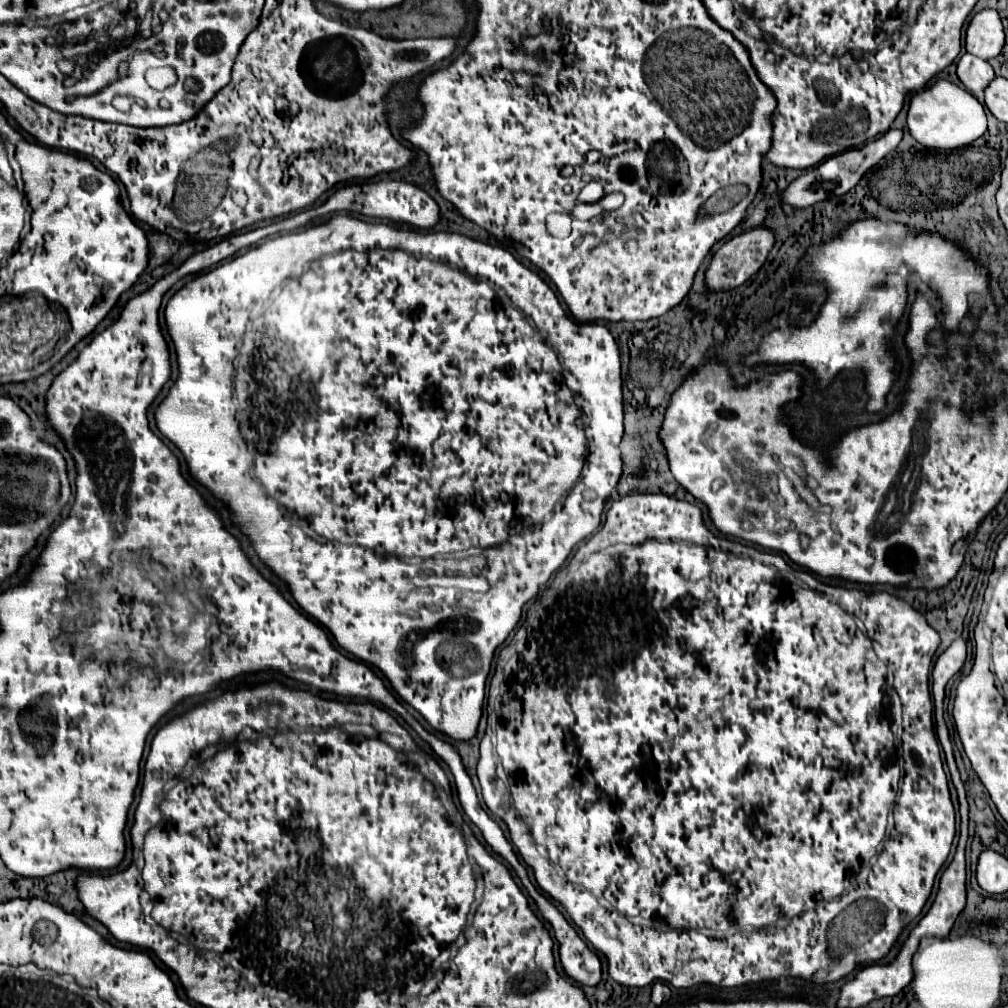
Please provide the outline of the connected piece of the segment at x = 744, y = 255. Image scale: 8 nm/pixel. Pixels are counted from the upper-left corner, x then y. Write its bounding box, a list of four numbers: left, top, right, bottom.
[704,228,774,292]

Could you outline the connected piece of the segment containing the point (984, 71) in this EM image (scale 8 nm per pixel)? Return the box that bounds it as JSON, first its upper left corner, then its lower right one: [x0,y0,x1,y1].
[956,54,994,96]

